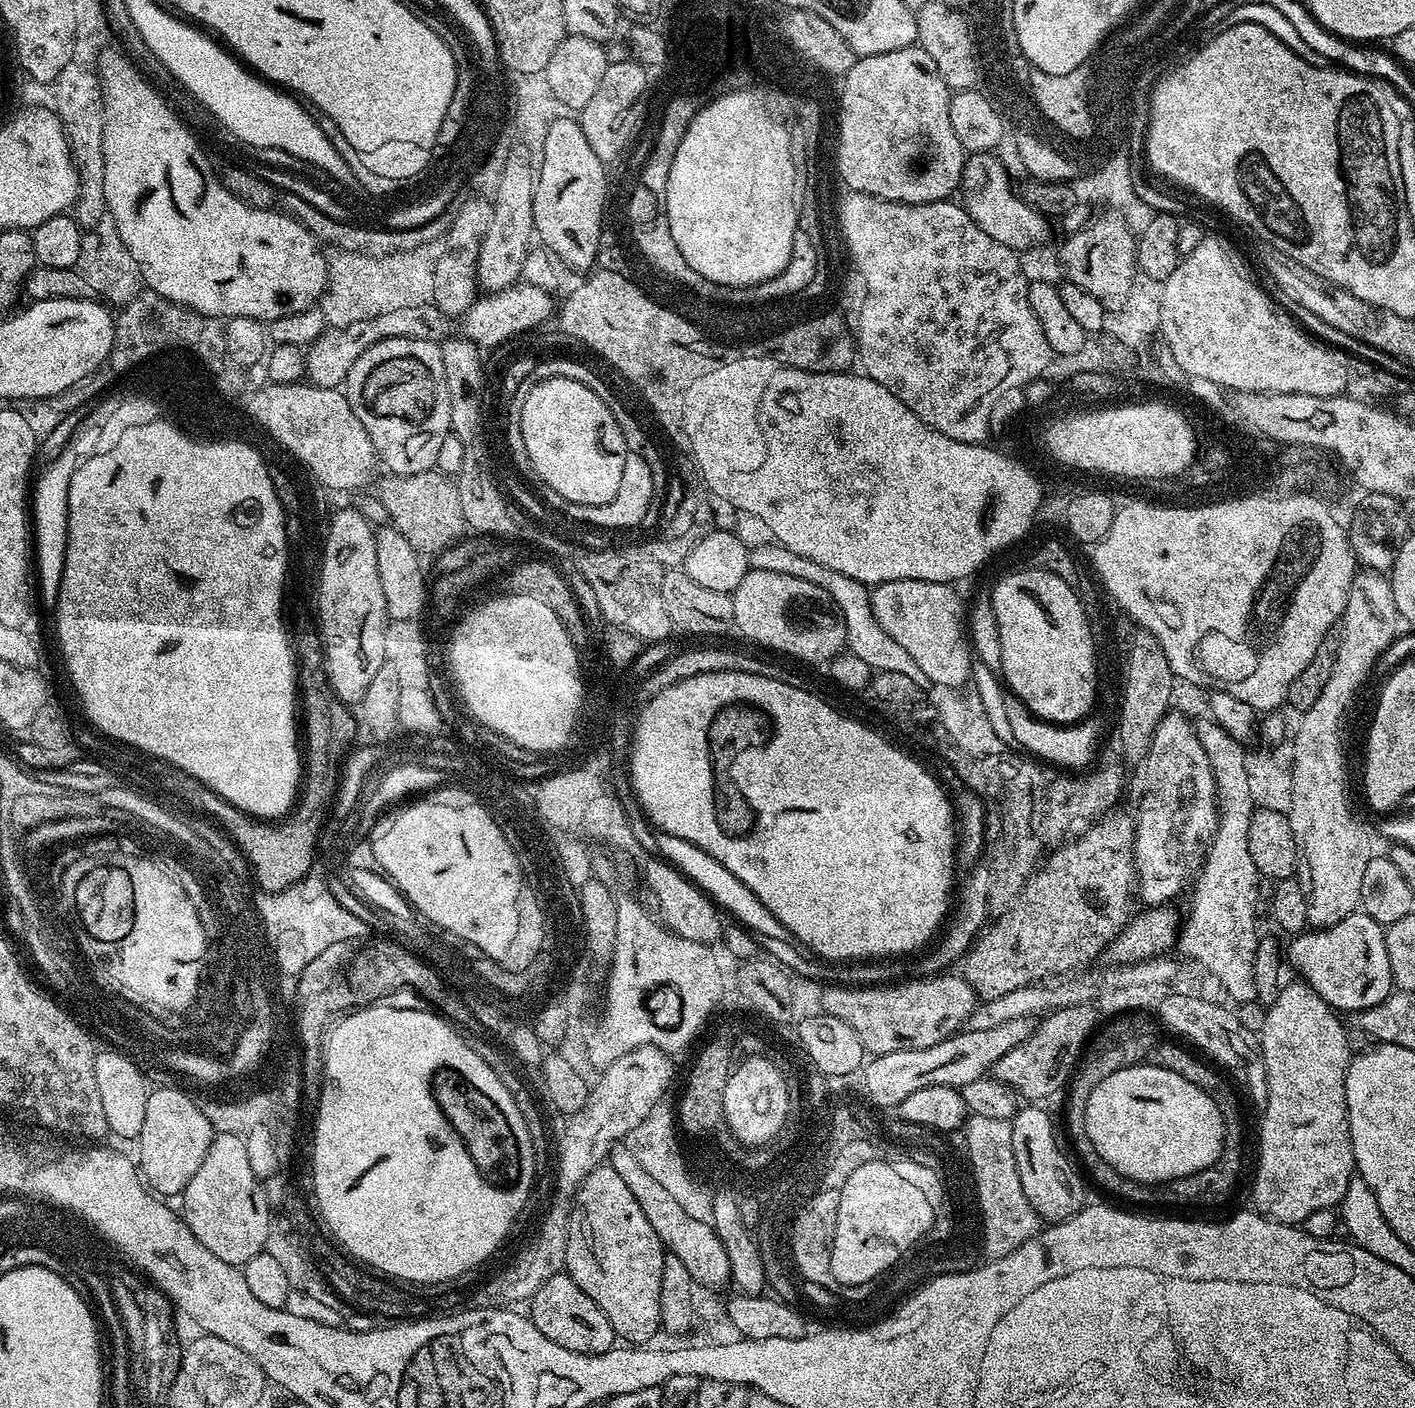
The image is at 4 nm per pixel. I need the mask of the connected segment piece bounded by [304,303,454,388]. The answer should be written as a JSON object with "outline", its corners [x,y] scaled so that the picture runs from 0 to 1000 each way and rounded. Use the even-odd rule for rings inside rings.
{"outline":[[[305,215],[300,217],[288,218],[284,220],[273,221],[273,223],[268,223],[263,227],[252,228],[245,232],[235,232],[234,234],[230,234],[225,240],[220,244],[217,245],[215,254],[215,263],[217,269],[223,273],[225,276],[237,276],[242,273],[243,268],[246,266],[247,260],[250,260],[252,254],[261,247],[262,244],[266,244],[273,240],[295,240],[296,241],[307,241],[313,243],[320,238],[320,228],[311,222],[310,217]]]}

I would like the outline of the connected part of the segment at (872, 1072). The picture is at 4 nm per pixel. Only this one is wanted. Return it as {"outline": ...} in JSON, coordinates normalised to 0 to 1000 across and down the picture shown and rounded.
{"outline":[[[730,722],[715,723],[714,726],[708,726],[708,729],[702,729],[700,732],[679,732],[675,736],[663,740],[663,743],[657,743],[654,746],[635,746],[632,749],[623,749],[613,760],[616,783],[618,786],[630,788],[637,783],[637,780],[654,771],[681,773],[686,768],[699,763],[703,759],[705,751],[708,751],[708,749],[714,749],[717,743],[725,740],[733,729]]]}

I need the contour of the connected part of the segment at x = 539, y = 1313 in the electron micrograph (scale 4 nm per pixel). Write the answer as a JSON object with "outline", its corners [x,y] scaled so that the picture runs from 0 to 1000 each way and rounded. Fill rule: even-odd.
{"outline":[[[400,905],[393,906],[382,913],[376,920],[375,924],[375,936],[389,953],[394,953],[394,956],[400,956],[400,959],[406,959],[408,962],[422,963],[430,960],[436,954],[435,946],[431,942],[431,936],[423,930],[420,922],[414,919]]]}

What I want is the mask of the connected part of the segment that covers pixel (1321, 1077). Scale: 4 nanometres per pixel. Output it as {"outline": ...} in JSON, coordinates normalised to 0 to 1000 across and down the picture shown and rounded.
{"outline":[[[908,698],[903,712],[897,714],[893,721],[893,728],[889,730],[889,738],[895,757],[896,781],[892,786],[890,827],[888,830],[888,842],[885,847],[888,849],[887,857],[898,867],[919,871],[929,859],[944,858],[957,835],[958,823],[955,819],[951,786],[951,760],[957,744],[953,742],[953,736],[945,719],[925,699]]]}

